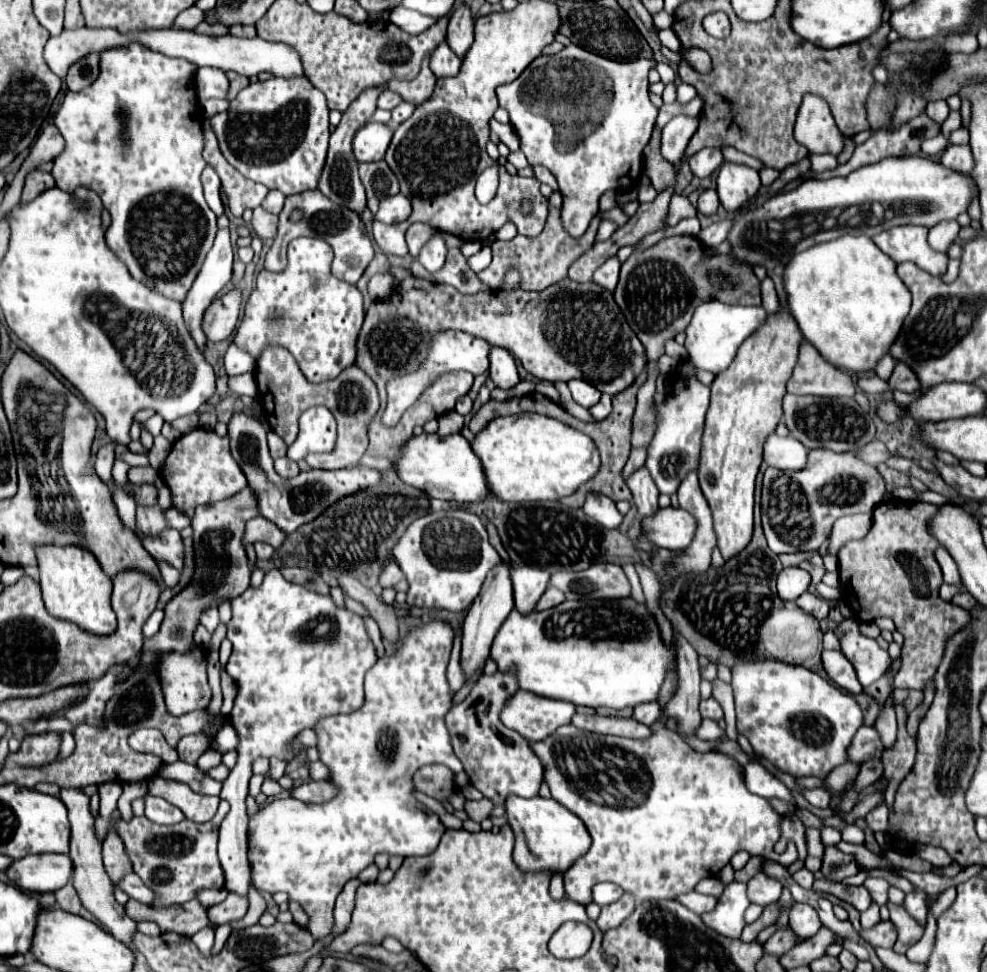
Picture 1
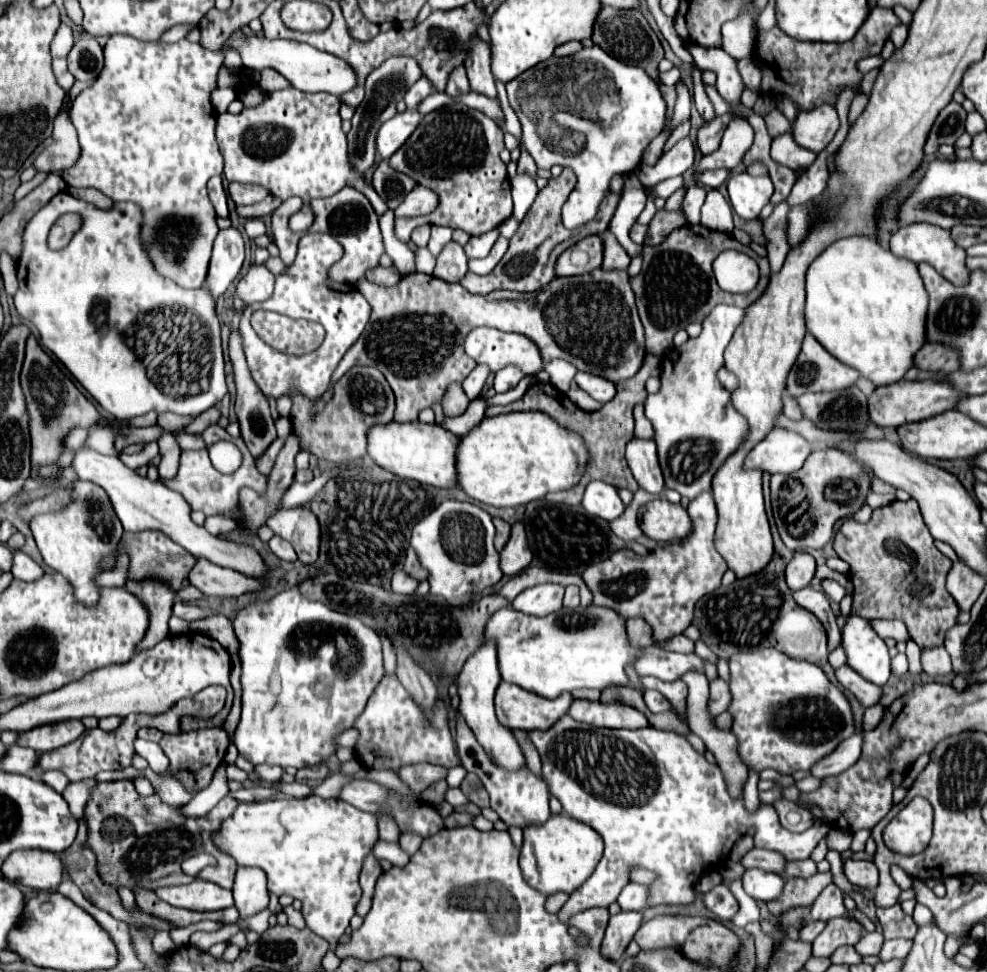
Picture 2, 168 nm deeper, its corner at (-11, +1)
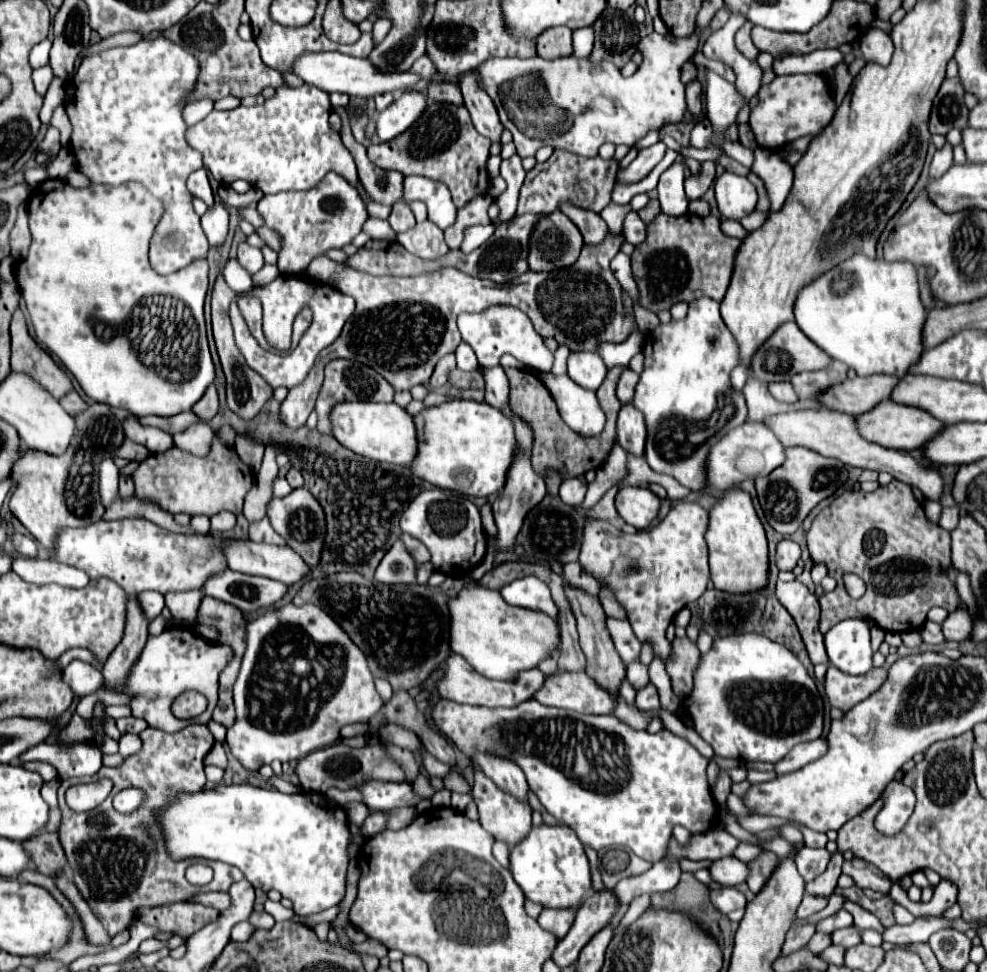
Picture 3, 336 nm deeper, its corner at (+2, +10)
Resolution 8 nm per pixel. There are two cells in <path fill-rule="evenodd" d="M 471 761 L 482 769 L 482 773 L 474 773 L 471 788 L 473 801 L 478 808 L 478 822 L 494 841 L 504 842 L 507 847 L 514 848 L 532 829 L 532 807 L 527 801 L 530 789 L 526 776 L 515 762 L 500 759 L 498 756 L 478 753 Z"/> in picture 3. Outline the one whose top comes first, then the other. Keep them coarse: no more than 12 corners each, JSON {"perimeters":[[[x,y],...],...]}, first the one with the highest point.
{"perimeters":[[[478,753],[481,767],[500,791],[528,803],[523,770],[509,760]],[[474,773],[483,829],[514,848],[532,829],[532,807]]]}

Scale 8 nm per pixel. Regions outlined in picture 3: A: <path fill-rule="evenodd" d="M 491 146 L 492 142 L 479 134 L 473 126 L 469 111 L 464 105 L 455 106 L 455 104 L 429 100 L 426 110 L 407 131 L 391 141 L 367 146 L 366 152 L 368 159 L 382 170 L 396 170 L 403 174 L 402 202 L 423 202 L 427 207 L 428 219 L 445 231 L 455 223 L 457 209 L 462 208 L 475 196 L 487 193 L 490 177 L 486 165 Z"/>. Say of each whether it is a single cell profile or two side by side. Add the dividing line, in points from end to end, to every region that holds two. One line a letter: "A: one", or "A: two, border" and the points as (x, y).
A: two, border (404, 177), (410, 174), (417, 174), (441, 181), (448, 189), (452, 202), (457, 208)

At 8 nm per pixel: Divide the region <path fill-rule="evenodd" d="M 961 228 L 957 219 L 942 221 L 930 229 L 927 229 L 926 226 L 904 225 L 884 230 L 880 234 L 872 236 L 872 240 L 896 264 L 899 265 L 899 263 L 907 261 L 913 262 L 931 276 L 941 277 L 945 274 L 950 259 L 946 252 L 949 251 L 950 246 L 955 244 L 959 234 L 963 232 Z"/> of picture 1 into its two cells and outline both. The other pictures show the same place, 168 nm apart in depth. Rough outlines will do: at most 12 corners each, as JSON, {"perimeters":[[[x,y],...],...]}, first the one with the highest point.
{"perimeters":[[[957,219],[929,229],[931,249],[946,253],[963,232]],[[926,226],[872,236],[896,264],[941,277],[949,256],[930,248]]]}

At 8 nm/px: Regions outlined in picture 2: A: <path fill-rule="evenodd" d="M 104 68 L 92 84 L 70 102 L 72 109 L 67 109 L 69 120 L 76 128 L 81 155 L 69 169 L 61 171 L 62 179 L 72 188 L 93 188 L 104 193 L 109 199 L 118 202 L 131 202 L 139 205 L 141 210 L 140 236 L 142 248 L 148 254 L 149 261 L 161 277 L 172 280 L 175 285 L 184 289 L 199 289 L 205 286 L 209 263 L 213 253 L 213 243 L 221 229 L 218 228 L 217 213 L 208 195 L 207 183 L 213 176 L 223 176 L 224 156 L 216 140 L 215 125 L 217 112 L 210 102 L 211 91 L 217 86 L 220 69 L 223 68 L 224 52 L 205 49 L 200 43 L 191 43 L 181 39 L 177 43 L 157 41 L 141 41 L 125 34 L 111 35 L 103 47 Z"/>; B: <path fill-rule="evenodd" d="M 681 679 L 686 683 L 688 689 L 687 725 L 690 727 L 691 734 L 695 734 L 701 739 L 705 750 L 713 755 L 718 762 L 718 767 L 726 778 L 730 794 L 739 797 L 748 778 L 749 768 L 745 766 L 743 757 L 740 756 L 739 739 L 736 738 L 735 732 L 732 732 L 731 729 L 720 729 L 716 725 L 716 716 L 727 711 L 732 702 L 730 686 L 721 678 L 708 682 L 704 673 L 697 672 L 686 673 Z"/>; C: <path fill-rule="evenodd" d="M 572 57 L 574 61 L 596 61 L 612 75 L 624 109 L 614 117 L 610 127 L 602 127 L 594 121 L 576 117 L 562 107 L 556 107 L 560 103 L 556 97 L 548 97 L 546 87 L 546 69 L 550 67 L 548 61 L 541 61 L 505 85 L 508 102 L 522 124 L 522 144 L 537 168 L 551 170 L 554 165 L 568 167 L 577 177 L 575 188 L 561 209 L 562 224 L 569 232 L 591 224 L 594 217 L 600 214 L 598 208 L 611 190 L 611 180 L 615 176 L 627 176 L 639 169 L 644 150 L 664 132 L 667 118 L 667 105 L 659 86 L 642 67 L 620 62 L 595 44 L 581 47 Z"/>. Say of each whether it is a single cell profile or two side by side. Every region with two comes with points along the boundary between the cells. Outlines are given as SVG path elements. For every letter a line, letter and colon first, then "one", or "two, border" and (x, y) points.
A: one
B: two, border (709, 682), (707, 707), (715, 716)
C: one

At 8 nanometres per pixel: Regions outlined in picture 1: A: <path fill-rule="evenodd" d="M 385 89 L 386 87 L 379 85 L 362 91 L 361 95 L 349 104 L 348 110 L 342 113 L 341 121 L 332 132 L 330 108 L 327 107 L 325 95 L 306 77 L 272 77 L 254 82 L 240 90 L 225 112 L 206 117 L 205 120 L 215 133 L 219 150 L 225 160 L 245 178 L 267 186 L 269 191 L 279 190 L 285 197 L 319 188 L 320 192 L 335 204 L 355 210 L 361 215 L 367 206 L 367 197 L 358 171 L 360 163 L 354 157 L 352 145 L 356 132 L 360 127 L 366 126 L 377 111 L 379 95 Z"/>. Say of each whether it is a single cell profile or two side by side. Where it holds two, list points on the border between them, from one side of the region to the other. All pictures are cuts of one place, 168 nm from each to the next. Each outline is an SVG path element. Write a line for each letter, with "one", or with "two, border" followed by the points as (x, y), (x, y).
A: two, border (331, 132), (327, 140), (325, 162), (317, 182), (319, 187)

